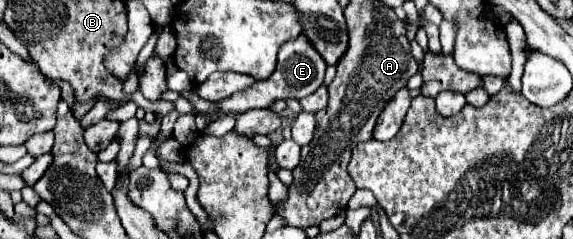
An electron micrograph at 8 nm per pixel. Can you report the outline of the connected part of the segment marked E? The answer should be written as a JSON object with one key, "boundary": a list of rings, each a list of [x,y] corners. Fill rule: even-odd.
{"boundary":[[[301,33],[295,39],[289,39],[289,43],[281,45],[279,51],[279,61],[277,61],[277,69],[275,73],[265,79],[265,81],[255,81],[251,87],[237,91],[237,95],[231,95],[223,101],[217,103],[213,113],[201,113],[205,117],[209,117],[209,121],[217,121],[223,115],[241,115],[243,111],[249,109],[269,109],[275,101],[285,101],[285,99],[303,99],[307,95],[311,95],[315,89],[319,89],[323,85],[323,75],[325,75],[327,63],[323,63],[323,57],[319,55],[319,51],[315,51],[315,47],[311,47],[311,43],[307,43],[307,37]]]}

